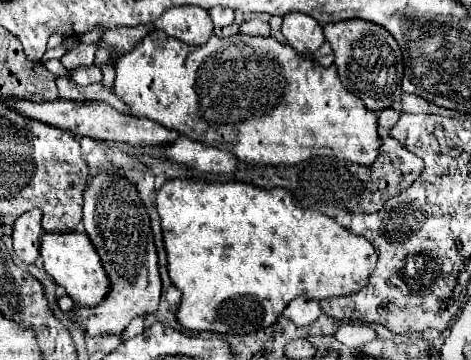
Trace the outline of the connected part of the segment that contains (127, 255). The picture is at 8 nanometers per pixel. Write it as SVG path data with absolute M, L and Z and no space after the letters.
M100 169L88 181L84 191L82 221L90 241L102 257L112 289L100 305L78 309L76 319L86 325L86 333L92 337L120 335L134 317L154 313L160 303L162 281L158 273L158 251L154 245L150 215L130 179L116 171Z

